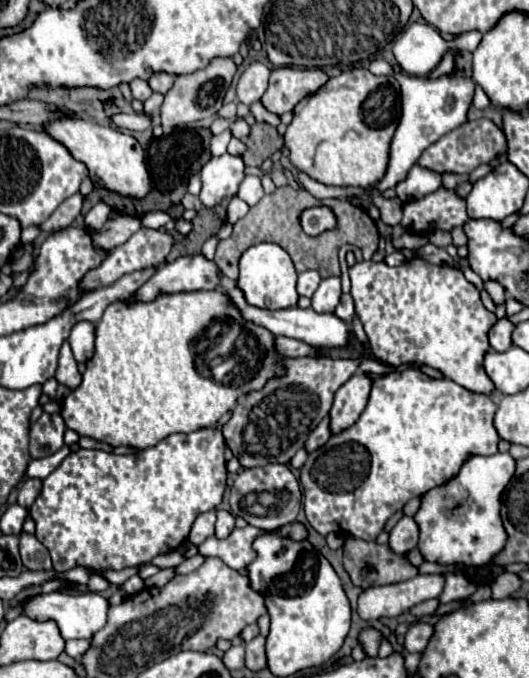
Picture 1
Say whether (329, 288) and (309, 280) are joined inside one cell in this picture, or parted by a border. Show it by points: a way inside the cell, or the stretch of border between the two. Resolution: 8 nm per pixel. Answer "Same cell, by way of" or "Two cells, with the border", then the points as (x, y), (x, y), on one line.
Two cells, with the border (311, 298), (313, 297), (313, 294), (317, 291), (319, 284), (322, 282), (322, 279)

